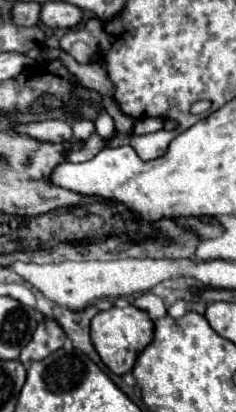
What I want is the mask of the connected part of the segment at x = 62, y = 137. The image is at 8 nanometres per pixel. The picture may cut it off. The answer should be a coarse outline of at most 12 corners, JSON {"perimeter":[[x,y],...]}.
{"perimeter":[[64,120],[18,124],[18,134],[40,142],[72,140],[72,126]]}

